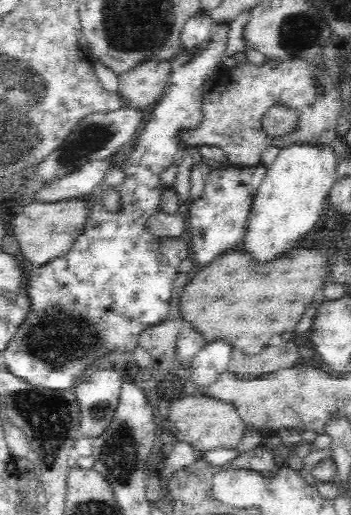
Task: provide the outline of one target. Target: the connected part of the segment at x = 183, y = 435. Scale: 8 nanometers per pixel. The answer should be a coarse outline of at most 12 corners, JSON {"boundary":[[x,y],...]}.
{"boundary":[[171,400],[170,432],[202,453],[238,451],[247,429],[233,406]]}

